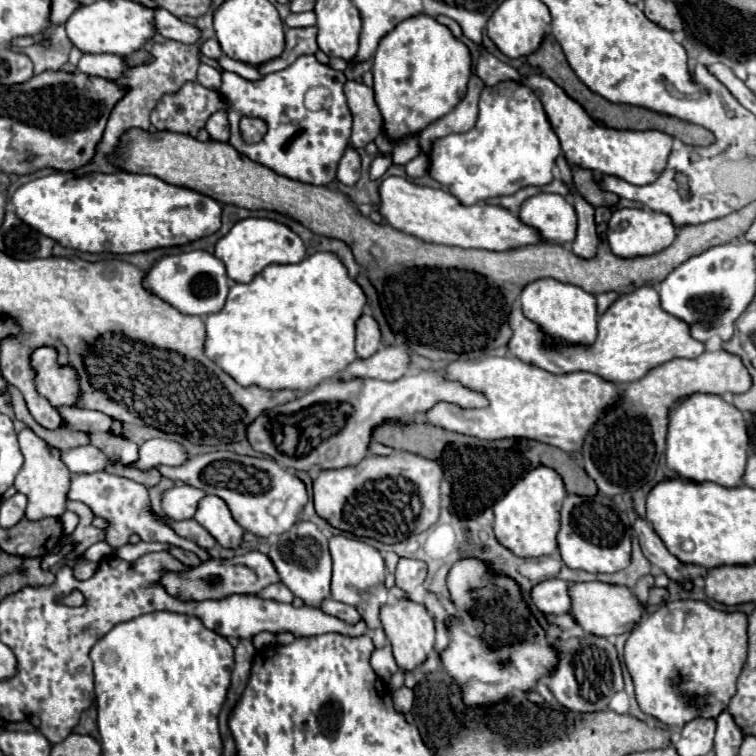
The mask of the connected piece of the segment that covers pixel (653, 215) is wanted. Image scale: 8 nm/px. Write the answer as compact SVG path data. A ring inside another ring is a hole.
M619 208L611 214L609 232L607 232L609 248L619 258L635 258L661 252L675 240L675 226L671 224L669 216L661 212L647 212L643 208Z

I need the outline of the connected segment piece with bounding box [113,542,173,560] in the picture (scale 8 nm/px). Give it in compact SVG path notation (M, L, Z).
M137 542L137 544L125 544L117 548L113 554L123 558L123 560L137 560L139 556L145 556L149 552L159 552L159 550L169 550L173 544L159 544L159 542Z

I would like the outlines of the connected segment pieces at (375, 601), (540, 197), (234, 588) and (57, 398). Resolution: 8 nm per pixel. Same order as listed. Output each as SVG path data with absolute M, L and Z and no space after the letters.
M343 534L329 538L329 550L333 558L333 576L331 576L331 598L337 602L351 604L361 614L363 622L369 630L375 630L381 626L379 622L379 608L387 602L387 588L383 584L385 580L385 562L381 554L357 538L347 538Z
M539 192L521 204L519 220L537 230L547 244L567 244L575 240L577 214L561 194Z
M247 552L245 556L235 556L235 558L213 558L209 562L201 562L197 568L191 568L187 572L169 572L163 576L163 586L167 588L169 594L185 598L185 600L205 600L205 598L219 598L219 596L229 596L231 592L247 592L247 594L259 594L265 586L279 582L279 576L267 560L267 554L261 552Z
M37 348L31 356L31 364L37 370L37 392L45 396L55 408L75 406L79 398L75 372L67 366L57 366L57 352L53 348Z

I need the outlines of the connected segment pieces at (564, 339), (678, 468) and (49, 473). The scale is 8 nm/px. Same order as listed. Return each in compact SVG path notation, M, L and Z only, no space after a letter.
M543 278L527 284L519 298L523 314L535 322L543 332L543 342L549 348L555 346L591 346L597 336L597 304L595 296L579 286L563 284L559 280Z
M689 394L669 410L667 424L667 468L681 478L695 482L715 482L725 488L741 484L747 464L747 426L743 414L715 394Z
M29 428L19 432L19 446L21 446L21 452L25 456L25 464L15 478L15 488L17 488L17 492L25 494L27 500L29 500L27 510L25 510L25 518L27 520L41 520L41 518L47 518L47 516L61 518L63 512L65 512L71 472L61 462L59 450L53 450L45 440L41 440Z

